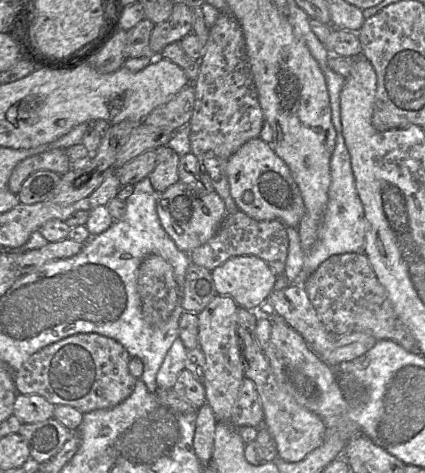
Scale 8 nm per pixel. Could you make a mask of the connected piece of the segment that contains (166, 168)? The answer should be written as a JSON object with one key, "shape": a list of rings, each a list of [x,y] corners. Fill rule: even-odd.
{"shape":[[[166,145],[156,149],[156,165],[148,175],[150,183],[157,193],[179,181],[178,163],[180,156]]]}

